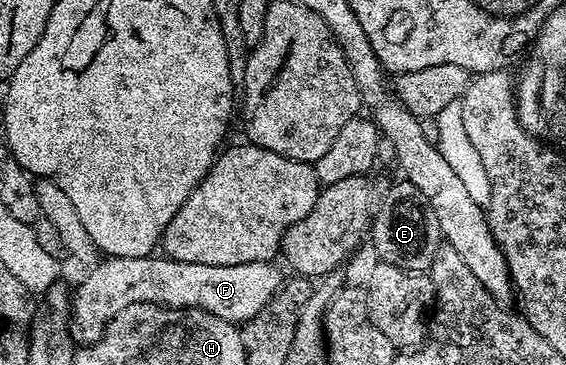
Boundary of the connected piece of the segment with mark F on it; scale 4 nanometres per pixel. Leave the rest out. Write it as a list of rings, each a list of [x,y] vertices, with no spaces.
[[[165,255],[106,257],[91,268],[95,269],[79,283],[78,290],[73,290],[70,331],[78,343],[100,339],[107,323],[120,315],[124,307],[132,307],[132,303],[165,305],[167,309],[204,309],[225,321],[243,323],[254,317],[250,314],[252,295],[248,295],[246,305],[246,271],[254,271],[258,275],[256,285],[260,289],[254,297],[269,305],[284,284],[284,276],[276,266],[260,261],[260,267],[248,267],[248,263],[240,263],[236,267],[212,267],[208,263],[173,261]]]

